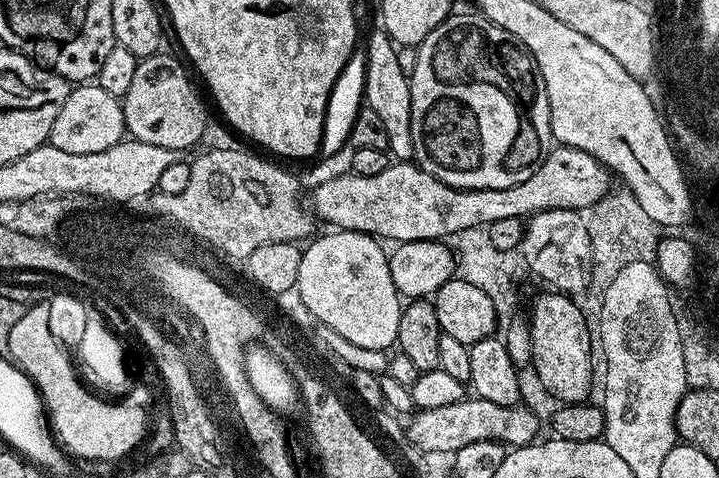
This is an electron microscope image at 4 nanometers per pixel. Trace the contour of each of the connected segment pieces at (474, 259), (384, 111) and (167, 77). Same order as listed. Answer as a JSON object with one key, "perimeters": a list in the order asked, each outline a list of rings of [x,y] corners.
{"perimeters":[[[[483,228],[458,230],[458,234],[447,237],[446,243],[452,250],[456,260],[455,275],[459,279],[470,282],[470,286],[478,286],[478,290],[490,294],[490,302],[494,302],[496,318],[501,329],[509,328],[513,316],[517,315],[516,308],[516,280],[526,276],[526,265],[523,255],[519,251],[507,252],[498,250],[490,242],[487,231]]],[[[377,30],[368,40],[366,53],[368,64],[365,66],[364,97],[367,107],[378,113],[378,119],[386,125],[388,152],[397,161],[408,162],[414,157],[414,138],[410,130],[410,86],[409,78],[402,74],[398,66],[397,45],[383,30]]],[[[164,55],[143,57],[138,70],[134,70],[130,90],[122,97],[124,126],[131,139],[150,142],[150,146],[166,146],[166,150],[180,154],[183,148],[197,147],[201,143],[210,115],[188,77],[189,69],[174,57]]]]}

